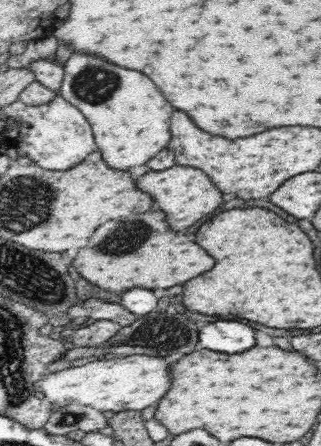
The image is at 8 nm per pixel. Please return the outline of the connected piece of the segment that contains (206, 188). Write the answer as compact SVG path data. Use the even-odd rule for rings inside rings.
M175 164L163 171L149 171L135 181L135 187L149 194L155 207L167 213L167 225L173 231L187 229L195 225L209 213L216 213L226 205L223 194L211 183L209 176L200 169Z

